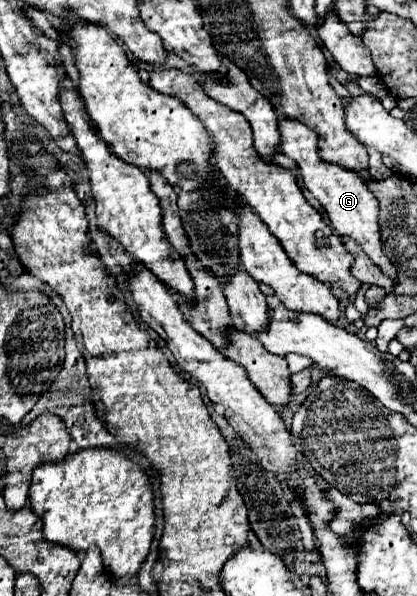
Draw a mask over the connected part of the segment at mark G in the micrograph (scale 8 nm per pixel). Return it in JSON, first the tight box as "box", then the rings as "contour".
{"box":[279,119,397,283],"contour":[[[283,119],[279,121],[279,131],[281,131],[281,147],[287,157],[291,157],[303,175],[303,185],[307,191],[323,205],[333,229],[339,235],[347,235],[355,239],[363,251],[369,255],[369,259],[389,277],[397,283],[397,273],[389,257],[383,253],[383,243],[381,243],[381,231],[379,231],[379,203],[375,195],[365,187],[365,181],[355,175],[353,171],[341,169],[339,165],[325,163],[319,159],[319,149],[317,149],[317,135],[305,127],[299,121],[293,119]]]}

